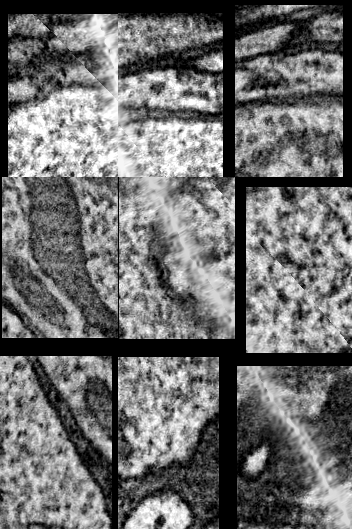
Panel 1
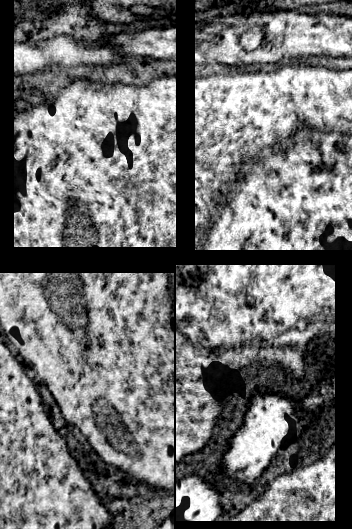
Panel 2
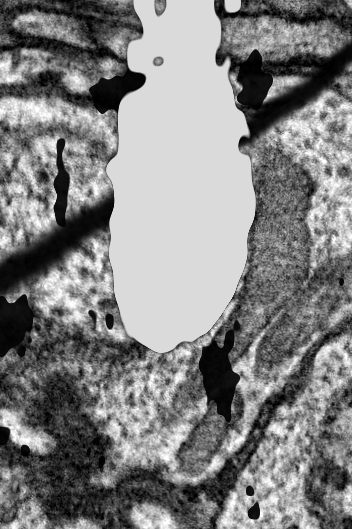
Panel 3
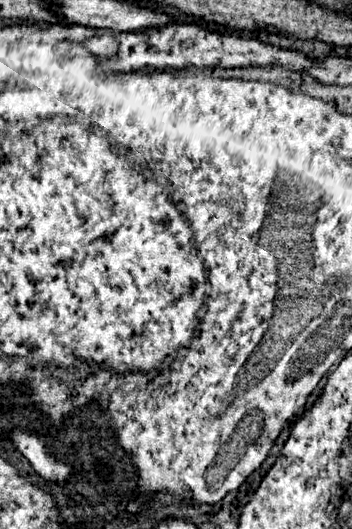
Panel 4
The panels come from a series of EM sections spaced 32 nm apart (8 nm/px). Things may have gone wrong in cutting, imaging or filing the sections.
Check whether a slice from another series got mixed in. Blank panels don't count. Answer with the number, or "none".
none

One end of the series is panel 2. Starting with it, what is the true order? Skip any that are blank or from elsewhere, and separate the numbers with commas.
2, 1, 4, 3

